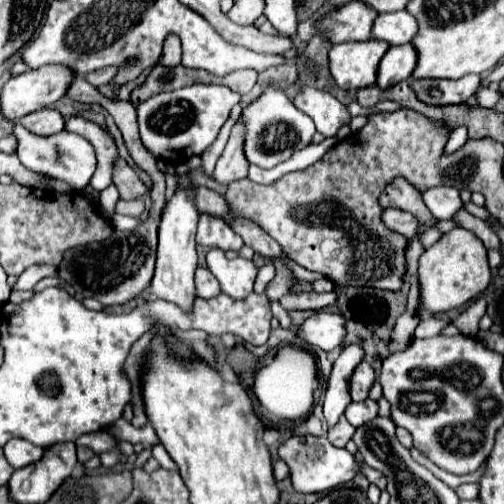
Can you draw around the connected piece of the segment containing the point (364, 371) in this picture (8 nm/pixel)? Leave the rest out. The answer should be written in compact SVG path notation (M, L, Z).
M362 361L362 363L358 365L358 369L354 371L354 375L352 375L352 381L350 381L352 401L356 403L356 401L368 399L368 393L370 393L370 389L372 389L374 381L376 381L374 369L372 369L366 361Z

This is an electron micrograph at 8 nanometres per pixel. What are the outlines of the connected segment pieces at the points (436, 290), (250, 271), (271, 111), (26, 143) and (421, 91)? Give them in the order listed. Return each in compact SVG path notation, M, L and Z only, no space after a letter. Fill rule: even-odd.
M462 227L452 229L442 237L442 241L438 241L438 245L432 245L422 253L418 265L418 283L420 283L418 317L446 313L464 307L468 301L474 301L478 295L486 291L490 283L490 267L482 241Z
M212 249L206 255L208 269L218 279L222 293L242 299L252 293L254 279L258 275L258 267L252 259L244 259L240 255L228 257L222 249Z
M268 85L262 95L242 111L236 123L244 127L244 155L248 163L258 165L262 169L276 167L278 163L290 159L294 151L308 147L312 135L316 133L314 121L306 117L306 113L298 111L288 99L286 91L278 85Z
M20 123L14 125L14 135L18 137L16 153L22 165L26 165L28 169L54 179L62 179L68 185L72 185L76 191L84 189L90 183L96 169L96 153L94 153L94 147L84 137L70 131L62 131L54 137L38 137L28 129L24 129Z
M466 75L462 79L414 79L410 77L410 87L416 93L416 97L426 105L458 105L464 103L480 85L478 75Z

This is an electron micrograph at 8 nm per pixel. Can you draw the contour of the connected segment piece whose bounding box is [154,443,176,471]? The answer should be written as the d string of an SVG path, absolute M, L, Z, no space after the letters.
M156 445L154 447L154 459L164 467L164 469L168 469L168 471L174 471L176 469L176 463L170 459L170 455L166 453L166 449L164 449L164 445Z

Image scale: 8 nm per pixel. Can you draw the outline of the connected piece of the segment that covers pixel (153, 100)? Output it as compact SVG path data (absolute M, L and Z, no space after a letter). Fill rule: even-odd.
M190 85L170 93L158 93L136 105L140 141L154 159L162 159L170 165L186 163L188 157L200 155L216 141L218 131L238 101L240 95L224 85Z

